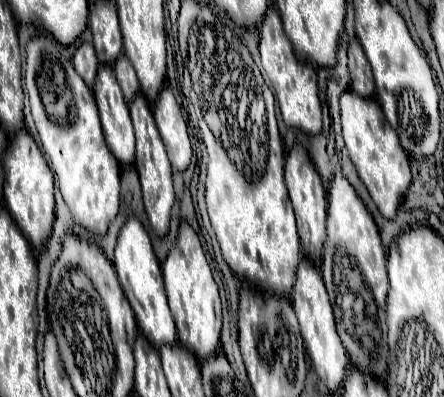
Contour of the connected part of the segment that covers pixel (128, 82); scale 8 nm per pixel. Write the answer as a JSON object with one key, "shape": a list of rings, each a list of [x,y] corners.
{"shape":[[[124,54],[116,60],[116,64],[114,64],[114,72],[116,72],[118,84],[120,84],[122,92],[124,92],[126,102],[130,102],[130,98],[132,98],[134,94],[138,94],[140,84],[138,84],[138,76],[136,76],[136,72],[134,72],[130,60],[128,60]]]}

